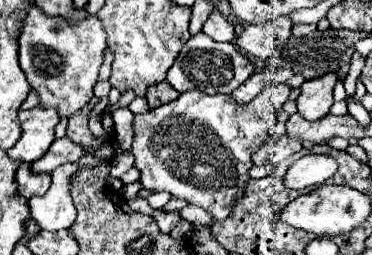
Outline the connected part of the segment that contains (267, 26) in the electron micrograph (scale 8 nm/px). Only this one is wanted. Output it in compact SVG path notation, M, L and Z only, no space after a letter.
M277 17L273 21L261 25L249 25L239 37L237 45L251 57L267 59L274 52L275 47L284 45L291 37L291 19Z

